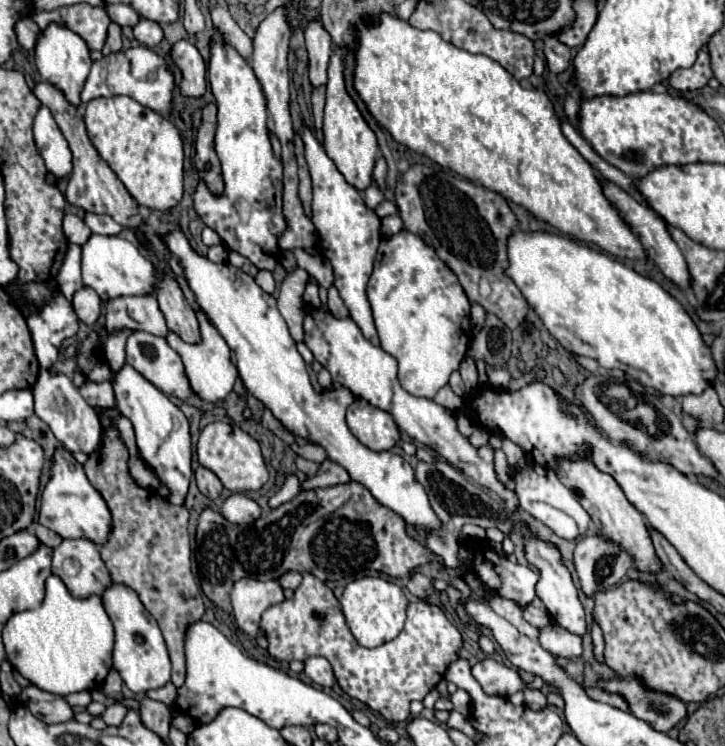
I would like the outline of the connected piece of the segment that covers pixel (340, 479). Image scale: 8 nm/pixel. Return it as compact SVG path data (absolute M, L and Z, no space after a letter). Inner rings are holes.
M326 459L326 461L322 463L320 471L318 471L316 475L308 477L308 479L302 483L302 489L332 487L332 485L338 485L338 483L348 483L348 481L350 481L348 471L346 471L342 465L338 465L338 463L330 461L330 459Z

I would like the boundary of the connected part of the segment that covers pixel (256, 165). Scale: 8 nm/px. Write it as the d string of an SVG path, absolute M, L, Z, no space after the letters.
M210 41L208 81L218 103L216 153L222 161L226 189L220 197L212 197L204 181L200 181L194 193L194 209L204 225L222 237L228 249L244 255L258 269L274 271L280 259L278 235L286 229L286 219L282 213L282 163L272 153L262 87L248 61L224 41Z

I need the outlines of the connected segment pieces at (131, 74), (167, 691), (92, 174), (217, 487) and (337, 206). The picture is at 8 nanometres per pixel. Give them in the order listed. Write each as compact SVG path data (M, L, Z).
M132 47L126 51L110 53L108 57L102 57L100 61L94 61L90 75L82 87L80 101L86 105L90 99L96 97L112 97L112 95L128 95L142 103L144 107L150 107L152 111L158 111L162 115L170 113L172 103L172 91L174 91L174 75L170 73L166 61L156 55L154 51L146 47Z
M166 683L166 687L158 687L158 689L154 689L154 691L148 691L146 693L150 699L156 699L156 701L162 701L162 703L166 703L170 709L172 709L172 713L176 713L174 711L174 695L176 695L176 687L172 685L172 683Z
M40 81L34 87L34 95L42 101L42 105L46 105L52 111L52 115L56 117L56 123L58 123L60 131L64 133L66 141L70 143L70 149L72 149L72 155L74 155L74 171L72 171L72 177L68 181L66 201L70 205L76 205L76 207L80 207L84 211L90 211L90 213L110 215L116 223L120 223L124 227L138 229L144 223L144 219L140 215L140 209L138 209L138 203L130 197L130 193L126 191L122 181L116 177L116 173L108 167L108 163L98 155L94 145L90 143L90 139L86 135L84 121L82 121L82 111L78 107L74 107L72 103L68 103L66 97L62 95L62 91L58 91L58 87L54 87L52 83Z
M198 467L196 469L196 483L198 483L198 489L208 497L208 499L216 499L220 497L222 493L222 483L220 479L206 467Z
M304 129L302 131L304 147L306 147L306 163L312 175L312 189L314 189L314 201L312 201L312 223L318 231L320 239L320 253L330 261L334 271L334 287L338 289L344 305L350 311L350 319L360 327L362 335L372 343L380 345L378 333L372 321L372 309L366 297L366 283L372 275L372 263L380 245L380 217L370 211L364 203L364 193L356 187L350 187L346 183L344 175L336 169L334 161L326 155L322 145L314 139L314 135Z

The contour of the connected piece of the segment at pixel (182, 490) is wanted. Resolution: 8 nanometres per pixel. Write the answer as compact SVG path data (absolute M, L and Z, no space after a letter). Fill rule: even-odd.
M128 363L116 373L112 373L110 381L114 383L114 397L116 397L118 411L124 417L128 417L134 425L136 443L138 443L142 459L146 461L150 469L154 469L158 479L172 491L168 501L174 505L182 505L188 493L190 477L192 477L192 467L190 467L192 443L190 443L188 419L160 389L156 389L148 379L144 379Z

